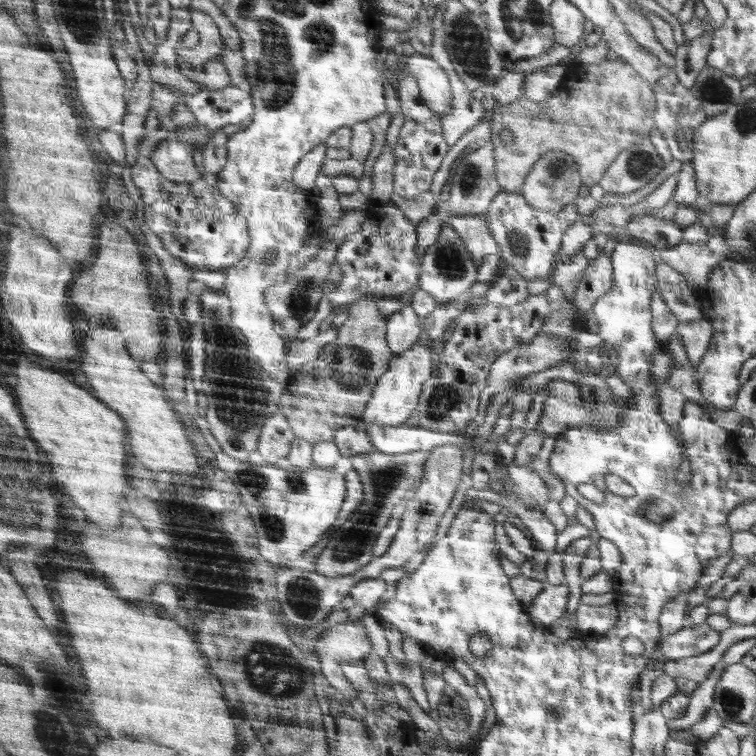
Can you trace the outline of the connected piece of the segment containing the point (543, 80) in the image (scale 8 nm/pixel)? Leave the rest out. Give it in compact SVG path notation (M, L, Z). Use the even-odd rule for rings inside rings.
M558 64L546 67L541 71L534 71L530 75L525 76L522 97L534 100L534 102L542 102L542 100L550 98L552 92L565 79L566 69L566 64Z

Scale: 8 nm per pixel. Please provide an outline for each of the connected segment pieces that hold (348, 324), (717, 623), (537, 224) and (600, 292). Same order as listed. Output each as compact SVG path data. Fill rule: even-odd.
M367 297L366 299L348 306L350 316L338 328L334 342L321 350L316 362L302 366L297 371L298 374L293 374L285 385L288 388L286 388L286 394L282 396L284 402L280 402L278 410L286 415L296 439L304 439L313 445L320 442L334 442L334 431L338 431L340 427L361 425L365 408L373 398L373 392L379 380L389 370L389 364L392 362L394 354L390 351L389 341L386 340L388 321L377 309L374 298L368 300Z
M727 613L710 615L706 623L693 627L688 627L685 622L678 632L661 638L660 649L668 661L698 656L714 648L720 641L721 632L732 625Z
M516 191L500 192L484 215L492 237L499 245L500 258L512 266L525 280L548 279L554 270L556 252L560 250L564 226L556 214L534 208Z
M606 255L589 260L584 277L576 288L576 296L572 301L566 301L564 292L556 286L542 294L530 296L516 306L499 306L486 303L479 307L466 308L455 319L456 326L450 329L451 336L445 342L442 355L438 364L438 376L426 380L415 416L419 421L418 426L428 430L440 432L462 432L470 420L478 412L478 398L480 392L486 387L488 370L501 355L512 351L513 348L528 344L536 335L540 334L543 321L553 311L577 313L583 317L613 286L613 267L611 258Z

